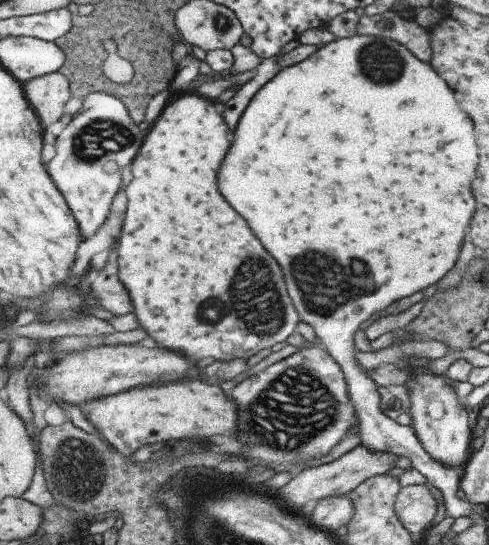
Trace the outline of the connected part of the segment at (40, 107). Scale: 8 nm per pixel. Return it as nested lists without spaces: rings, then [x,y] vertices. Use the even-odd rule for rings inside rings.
[[[49,73],[28,81],[24,86],[27,99],[31,100],[31,105],[38,111],[44,129],[63,119],[65,105],[73,97],[71,85],[63,73]]]

